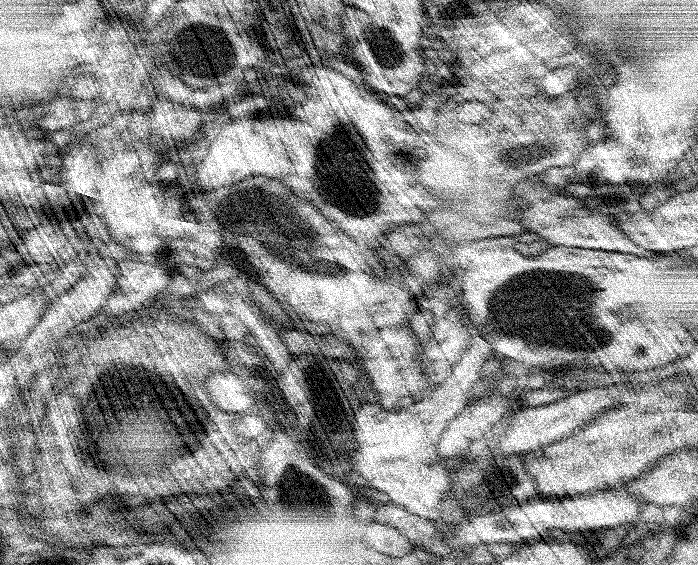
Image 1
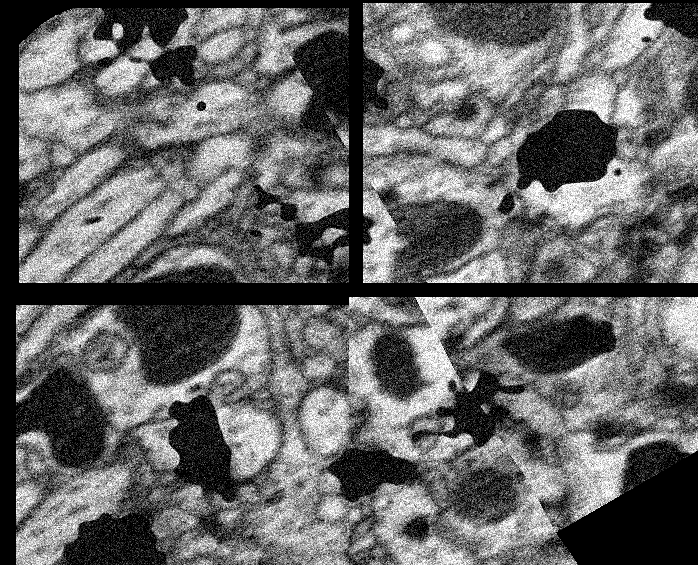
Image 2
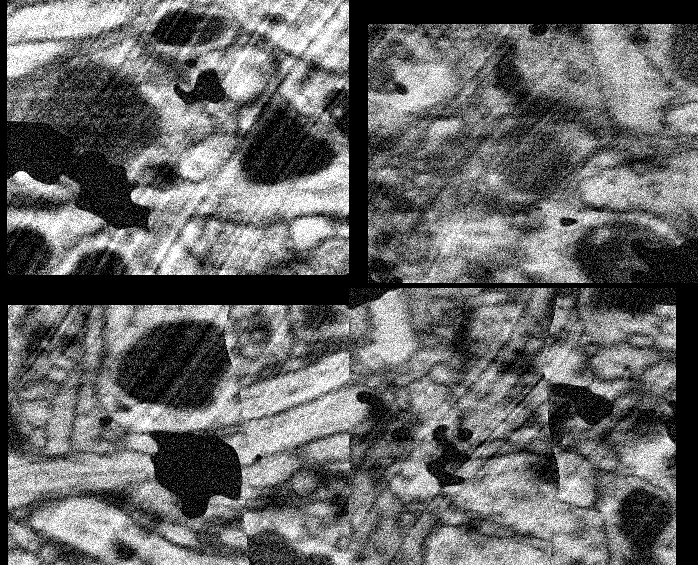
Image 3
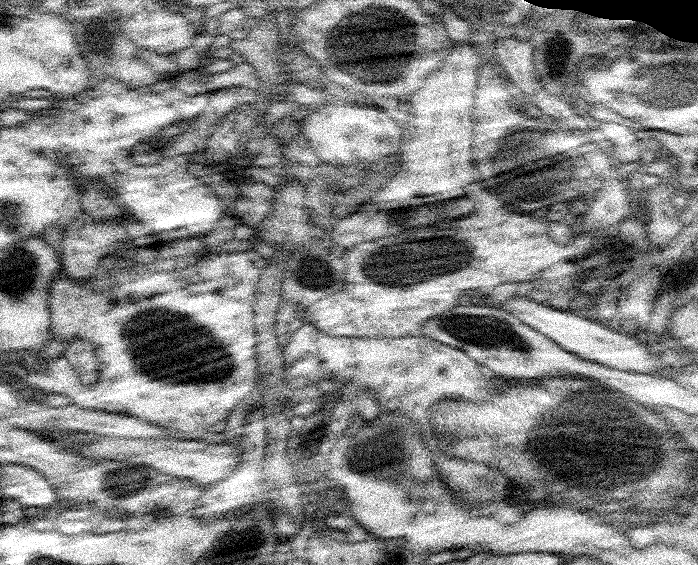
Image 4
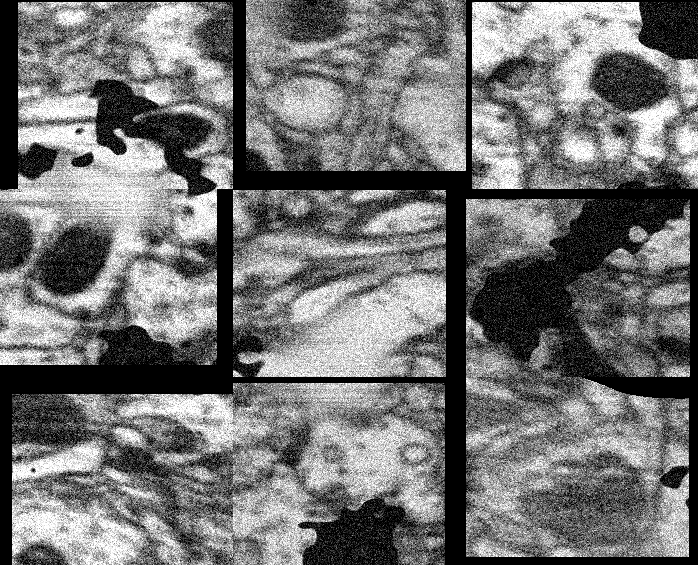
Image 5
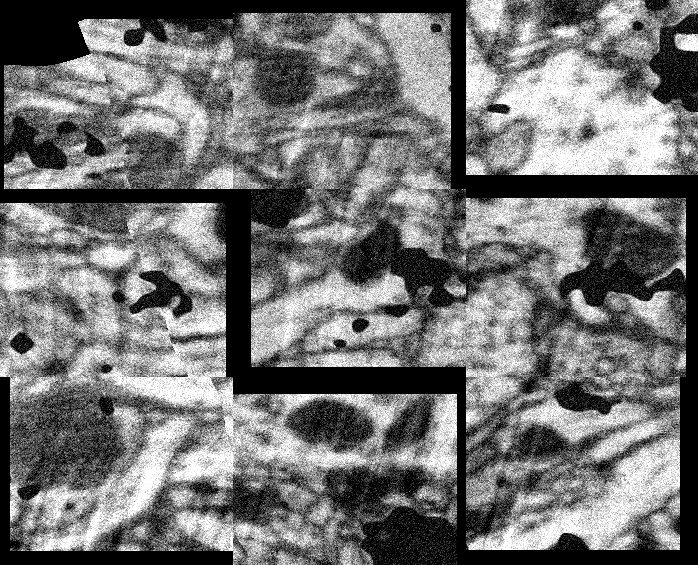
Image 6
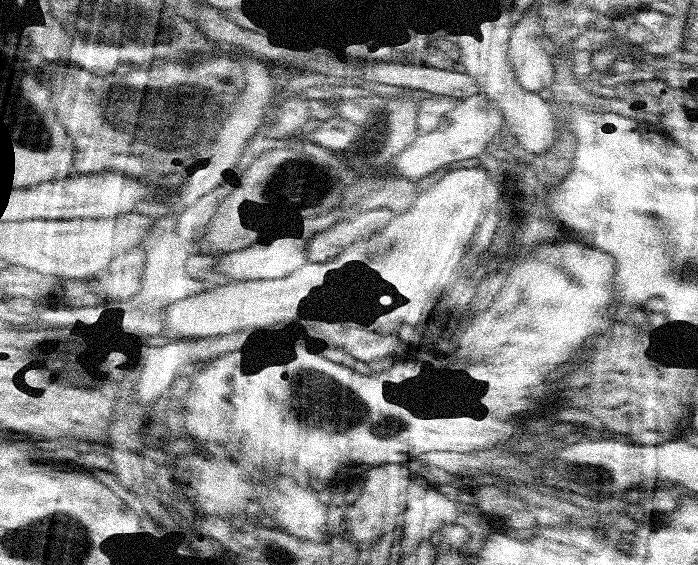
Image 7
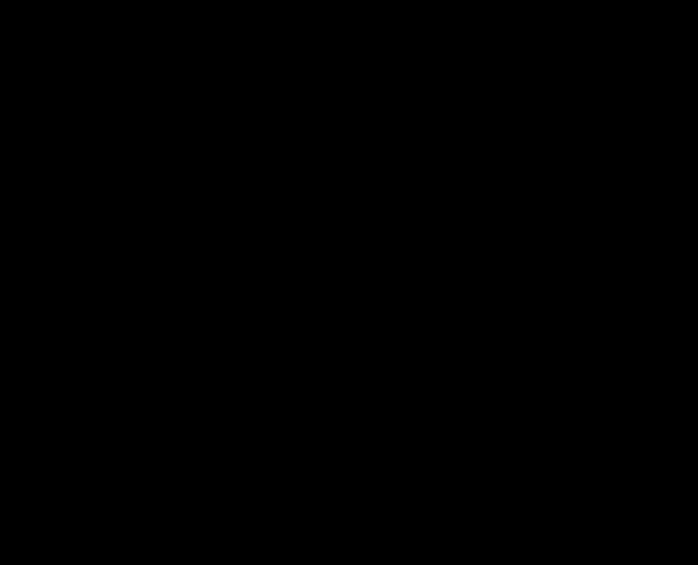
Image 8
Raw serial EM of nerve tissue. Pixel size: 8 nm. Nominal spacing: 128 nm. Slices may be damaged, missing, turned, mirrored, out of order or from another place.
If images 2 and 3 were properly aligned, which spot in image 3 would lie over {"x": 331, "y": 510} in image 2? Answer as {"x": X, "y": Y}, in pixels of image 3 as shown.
{"x": 460, "y": 395}

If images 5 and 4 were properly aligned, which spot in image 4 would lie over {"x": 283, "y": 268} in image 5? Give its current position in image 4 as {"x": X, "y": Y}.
{"x": 55, "y": 441}

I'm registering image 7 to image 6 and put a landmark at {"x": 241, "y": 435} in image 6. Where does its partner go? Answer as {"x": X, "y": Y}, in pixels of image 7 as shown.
{"x": 252, "y": 386}

